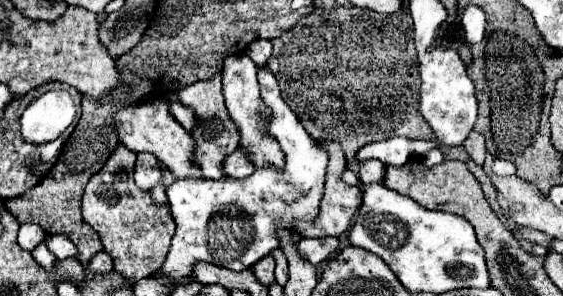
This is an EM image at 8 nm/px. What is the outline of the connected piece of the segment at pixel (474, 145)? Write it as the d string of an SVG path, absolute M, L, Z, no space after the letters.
M472 131L468 135L468 139L464 141L464 149L468 151L468 155L476 161L476 163L484 163L486 157L486 147L484 147L484 137L478 131Z

